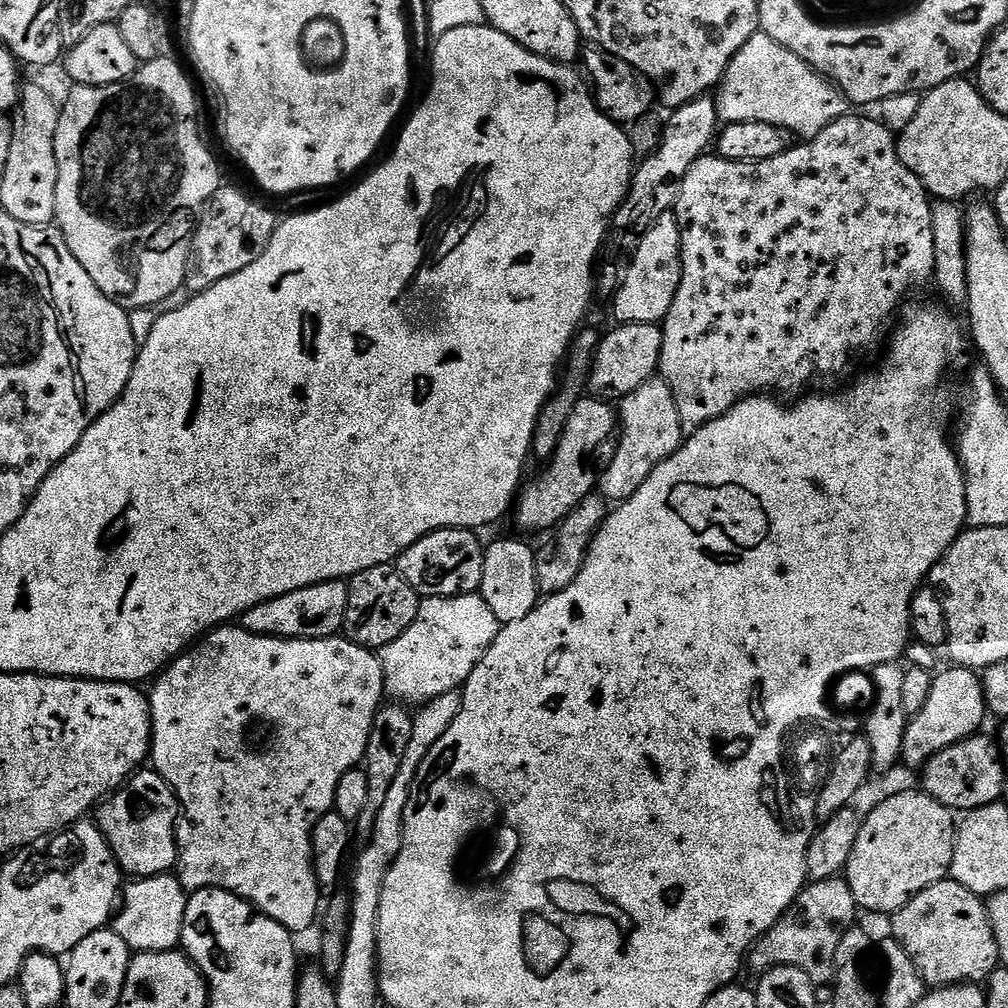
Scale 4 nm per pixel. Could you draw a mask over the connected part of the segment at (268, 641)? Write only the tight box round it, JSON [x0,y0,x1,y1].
[150,626,386,934]

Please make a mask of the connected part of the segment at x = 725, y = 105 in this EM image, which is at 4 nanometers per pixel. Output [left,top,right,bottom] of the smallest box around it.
[714,30,850,140]

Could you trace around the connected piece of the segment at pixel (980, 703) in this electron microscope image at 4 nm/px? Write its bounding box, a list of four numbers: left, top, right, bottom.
[902,666,986,770]

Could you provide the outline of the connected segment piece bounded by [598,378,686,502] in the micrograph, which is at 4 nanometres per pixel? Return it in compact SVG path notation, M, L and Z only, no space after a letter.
M659 378L642 382L638 390L625 396L618 404L618 440L620 445L608 464L608 469L598 476L598 492L610 502L630 499L650 478L650 474L666 458L675 454L686 437L678 418L678 406L672 397L670 386Z

